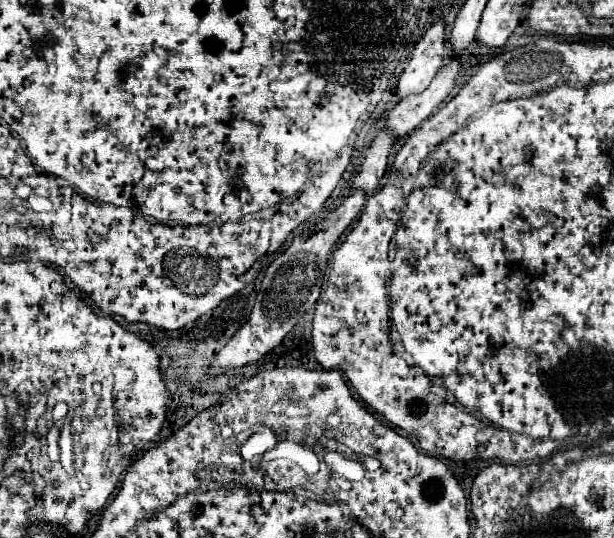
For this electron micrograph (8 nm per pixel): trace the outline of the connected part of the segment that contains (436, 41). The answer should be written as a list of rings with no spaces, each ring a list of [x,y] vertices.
[[[438,20],[426,32],[426,36],[422,36],[422,40],[416,44],[406,70],[398,78],[398,84],[396,84],[398,98],[422,94],[426,86],[432,82],[432,78],[436,76],[436,72],[442,68],[444,58],[448,54],[444,26],[446,24]]]

